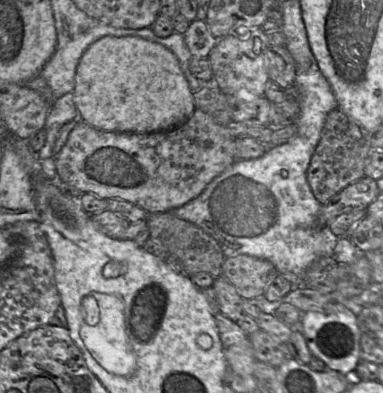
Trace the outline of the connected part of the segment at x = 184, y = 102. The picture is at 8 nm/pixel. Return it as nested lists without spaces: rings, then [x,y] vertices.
[[[105,36],[91,44],[77,65],[72,94],[78,120],[107,132],[169,131],[196,109],[177,57],[165,46],[137,36]]]

